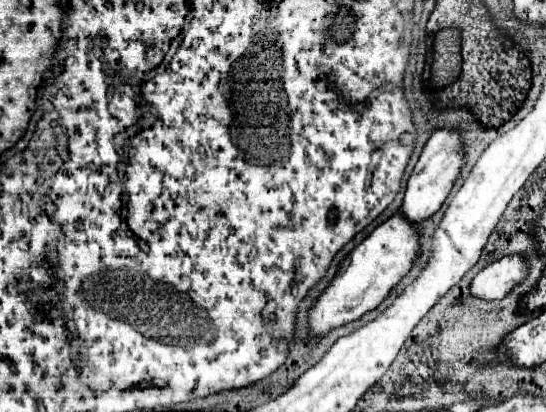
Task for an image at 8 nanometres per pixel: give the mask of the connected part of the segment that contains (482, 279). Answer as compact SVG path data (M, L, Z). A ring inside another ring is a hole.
M507 256L497 262L487 264L479 274L475 274L469 290L475 298L499 300L511 292L527 276L527 266L521 256Z

